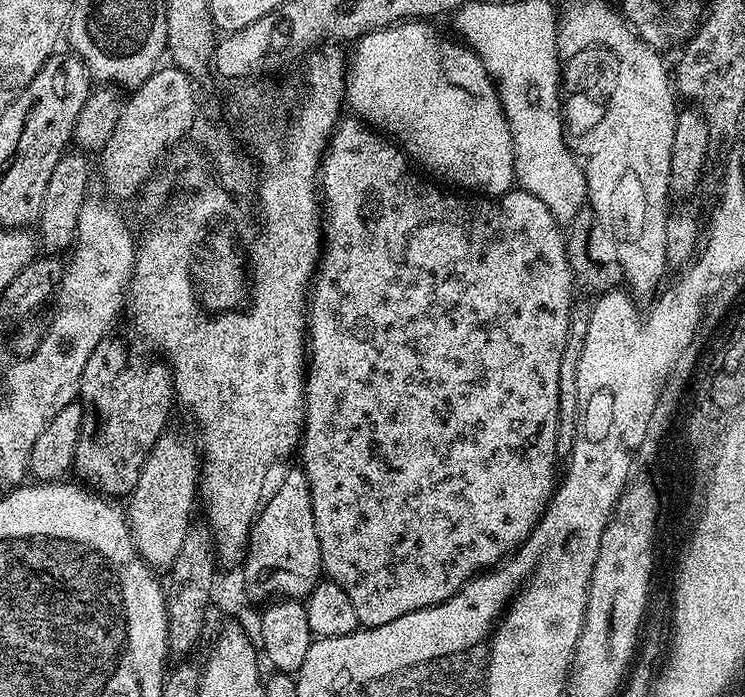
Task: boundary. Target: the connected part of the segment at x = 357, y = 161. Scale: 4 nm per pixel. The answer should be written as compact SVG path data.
M344 118L344 119L341 119L341 121L340 121L340 123L339 123L339 124L337 124L337 125L336 125L336 127L335 127L335 129L334 129L334 131L333 131L333 133L332 133L332 139L331 139L331 140L329 140L329 141L328 141L328 147L327 147L327 148L325 148L325 150L324 150L324 154L323 154L323 157L322 157L322 163L321 163L321 166L320 166L320 175L319 175L319 177L318 177L318 187L319 187L319 189L320 189L320 191L321 191L321 193L322 193L322 251L321 251L321 253L320 253L320 263L319 263L319 265L318 265L318 267L317 267L317 269L316 269L316 275L315 275L315 277L314 277L314 279L313 279L313 281L312 281L312 283L311 283L311 285L310 285L310 299L309 299L309 302L308 302L308 310L307 310L307 313L306 313L306 319L307 319L307 321L308 321L308 331L307 331L307 333L306 333L306 379L305 379L305 382L304 382L304 435L303 435L303 437L302 437L302 443L301 443L301 445L300 445L300 447L299 447L299 449L298 449L298 457L299 457L299 456L300 456L300 460L301 460L301 461L300 461L300 460L299 460L299 463L300 463L300 464L301 464L301 465L302 465L302 467L303 467L303 469L304 469L304 473L305 473L305 474L306 474L306 478L307 478L307 479L308 479L308 481L309 481L309 482L310 482L310 498L311 498L311 499L312 499L312 505L313 505L313 506L314 506L314 526L315 526L315 527L316 527L316 529L317 529L317 530L318 530L318 546L319 546L319 547L320 547L320 566L321 566L321 569L322 569L322 572L323 572L323 575L324 575L324 576L325 576L325 577L327 577L327 579L329 579L329 580L332 580L332 581L333 581L333 582L334 582L334 583L336 583L336 584L337 584L337 585L338 585L338 586L342 586L342 590L346 590L346 594L350 594L350 602L351 602L351 604L353 604L353 605L354 605L354 614L358 614L358 622L359 622L359 623L360 623L360 625L361 625L361 626L363 626L363 627L366 627L366 628L373 628L373 627L374 627L374 626L386 626L386 622L394 622L394 618L402 618L402 614L410 614L410 613L411 613L411 612L413 612L413 611L414 611L414 610L422 610L422 609L423 609L423 608L429 608L429 607L430 607L430 606L434 606L434 605L435 605L435 604L441 604L441 603L442 603L442 602L446 602L446 598L450 598L450 597L451 597L451 596L452 596L452 595L453 595L453 594L454 594L454 593L455 593L455 592L457 592L457 591L458 591L458 590L462 590L462 586L463 586L463 585L464 585L464 584L465 584L465 583L466 583L466 581L468 581L468 580L471 580L471 579L472 579L472 577L473 577L473 576L475 576L475 575L477 575L477 574L479 574L479 573L481 573L481 572L483 572L483 571L485 571L485 570L488 570L488 569L491 569L491 568L492 568L492 567L493 567L493 566L496 566L496 565L499 565L499 564L500 564L500 563L501 563L501 561L503 561L503 560L504 560L504 559L505 559L505 558L507 558L507 557L509 557L509 556L511 556L511 555L512 555L512 553L513 553L513 552L515 552L515 551L516 551L516 549L517 549L517 548L519 548L519 547L520 547L520 545L521 545L521 544L523 544L523 542L524 542L524 539L526 539L526 538L527 538L527 536L528 536L528 535L530 535L530 533L532 533L532 531L533 531L533 530L534 530L534 526L535 526L535 525L536 525L536 523L538 523L538 522L539 522L539 521L540 521L540 516L541 516L541 514L543 514L543 512L544 512L544 509L545 509L545 508L547 508L547 507L548 507L548 501L549 501L549 499L550 499L550 497L551 497L551 495L552 495L552 493L553 493L553 491L554 491L554 479L553 479L553 480L552 480L552 475L554 475L554 474L555 474L555 472L556 472L556 463L558 463L558 457L557 457L557 455L556 455L556 435L557 435L557 434L558 434L558 366L559 366L559 365L560 365L560 363L561 363L561 362L562 362L562 350L563 350L563 349L564 349L564 347L565 347L565 346L566 346L566 334L567 334L567 333L568 333L568 327L569 327L569 326L570 326L570 314L571 314L571 313L572 313L572 305L573 305L573 303L574 303L574 295L573 295L573 296L572 296L572 288L573 288L573 289L574 289L574 277L573 277L573 275L572 275L572 271L571 271L571 270L570 270L570 262L569 262L569 261L568 261L568 245L567 245L567 243L566 243L566 236L565 236L565 233L564 233L564 232L563 232L563 231L562 231L562 225L561 225L561 224L559 224L559 222L557 222L557 221L556 221L556 219L555 219L555 218L554 218L554 214L550 214L550 210L546 210L546 202L542 202L542 198L534 198L534 194L530 194L530 193L529 193L529 192L525 192L525 191L523 191L523 190L511 190L511 191L509 191L509 192L503 192L503 193L502 193L502 194L501 194L501 195L497 195L497 196L496 196L496 197L493 197L493 198L480 198L480 199L484 199L484 200L476 200L476 199L474 199L474 198L472 198L472 199L471 199L471 198L470 198L470 197L468 197L468 196L471 196L471 195L468 195L468 194L460 194L460 195L464 195L464 196L455 196L455 194L454 194L454 193L452 193L452 192L443 192L443 190L442 190L442 189L440 189L440 188L435 188L435 186L434 186L434 185L432 185L432 184L431 184L431 182L432 182L432 183L433 183L433 181L432 181L432 180L431 180L431 179L428 179L428 180L429 180L429 181L428 181L428 180L423 180L423 178L422 178L422 177L420 177L420 176L419 176L419 174L418 174L418 173L416 173L416 172L412 172L412 168L411 168L411 166L412 166L412 167L413 167L413 165L412 165L412 164L411 164L411 163L410 163L410 160L409 160L409 157L408 157L408 156L407 156L407 155L405 155L405 153L404 153L404 152L403 152L403 151L401 151L401 149L400 149L400 148L399 148L399 147L397 147L397 145L396 145L396 144L395 144L395 143L393 143L393 141L392 141L392 140L391 140L391 139L389 139L389 137L388 137L388 136L387 136L387 135L384 135L384 134L381 134L381 133L380 133L380 132L379 132L379 131L376 131L376 130L373 130L373 129L372 129L372 128L371 128L371 127L369 127L369 125L367 125L367 124L365 124L365 123L364 123L364 121L363 121L363 120L361 120L361 119L359 119L359 118L351 118L351 119L352 119L352 120L348 120L348 118Z

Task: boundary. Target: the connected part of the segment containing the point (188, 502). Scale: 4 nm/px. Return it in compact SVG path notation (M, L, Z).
M165 431L163 436L157 438L138 474L138 482L126 500L126 519L136 555L156 570L171 569L193 523L192 507L198 504L202 456L197 441L172 431Z

